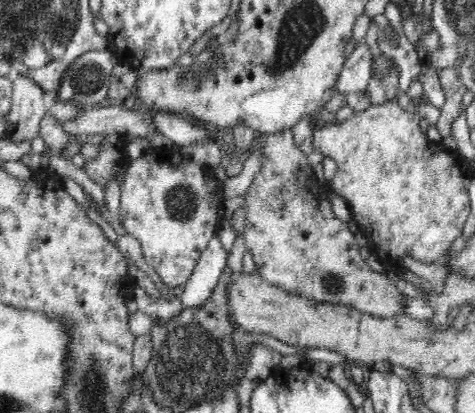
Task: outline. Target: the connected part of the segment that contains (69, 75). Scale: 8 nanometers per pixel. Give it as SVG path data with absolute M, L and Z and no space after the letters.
M93 50L83 54L67 68L57 100L101 102L109 94L109 84L116 59L111 52Z

